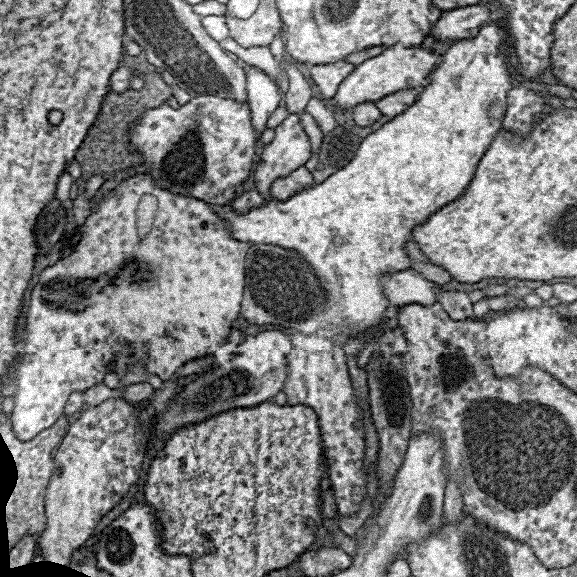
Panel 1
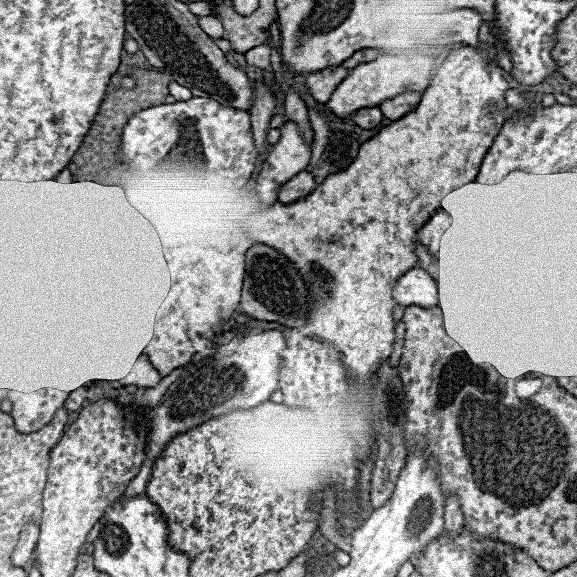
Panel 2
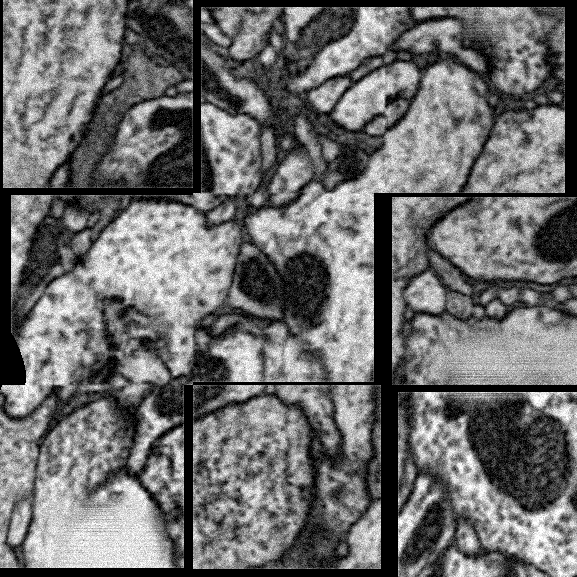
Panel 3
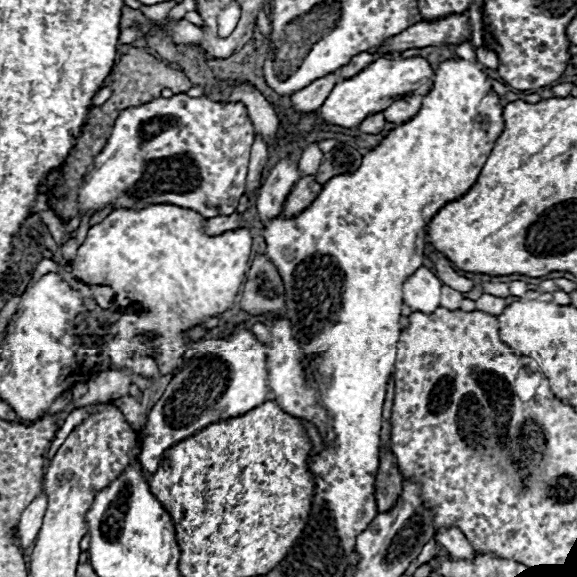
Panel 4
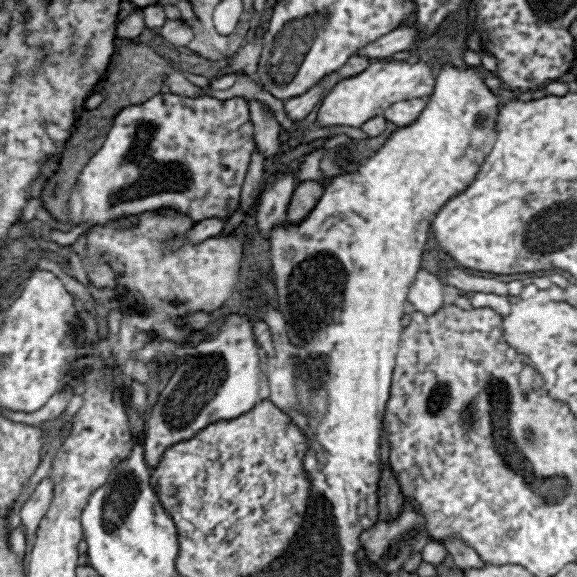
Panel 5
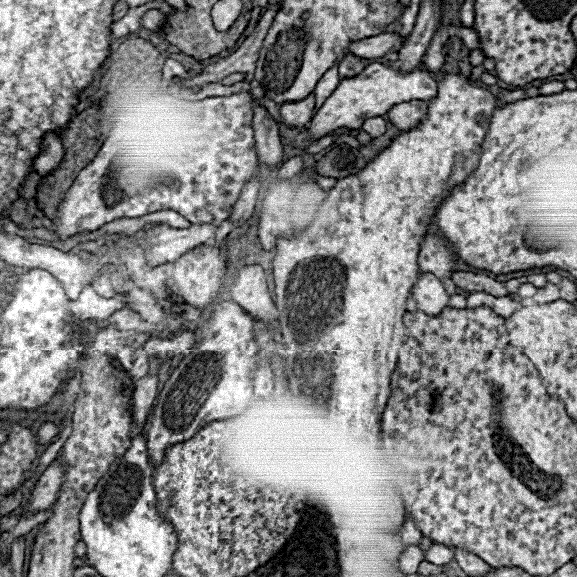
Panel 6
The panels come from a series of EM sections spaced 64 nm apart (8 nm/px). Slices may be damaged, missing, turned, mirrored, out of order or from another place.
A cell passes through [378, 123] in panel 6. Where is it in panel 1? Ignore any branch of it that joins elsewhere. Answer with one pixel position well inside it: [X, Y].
[366, 115]

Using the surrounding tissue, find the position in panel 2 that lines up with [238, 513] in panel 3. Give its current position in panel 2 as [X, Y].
[242, 521]

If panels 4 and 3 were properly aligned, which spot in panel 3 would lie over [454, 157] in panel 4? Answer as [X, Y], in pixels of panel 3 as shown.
[441, 164]

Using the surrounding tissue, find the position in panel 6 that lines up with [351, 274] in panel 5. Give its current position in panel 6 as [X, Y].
[351, 274]

